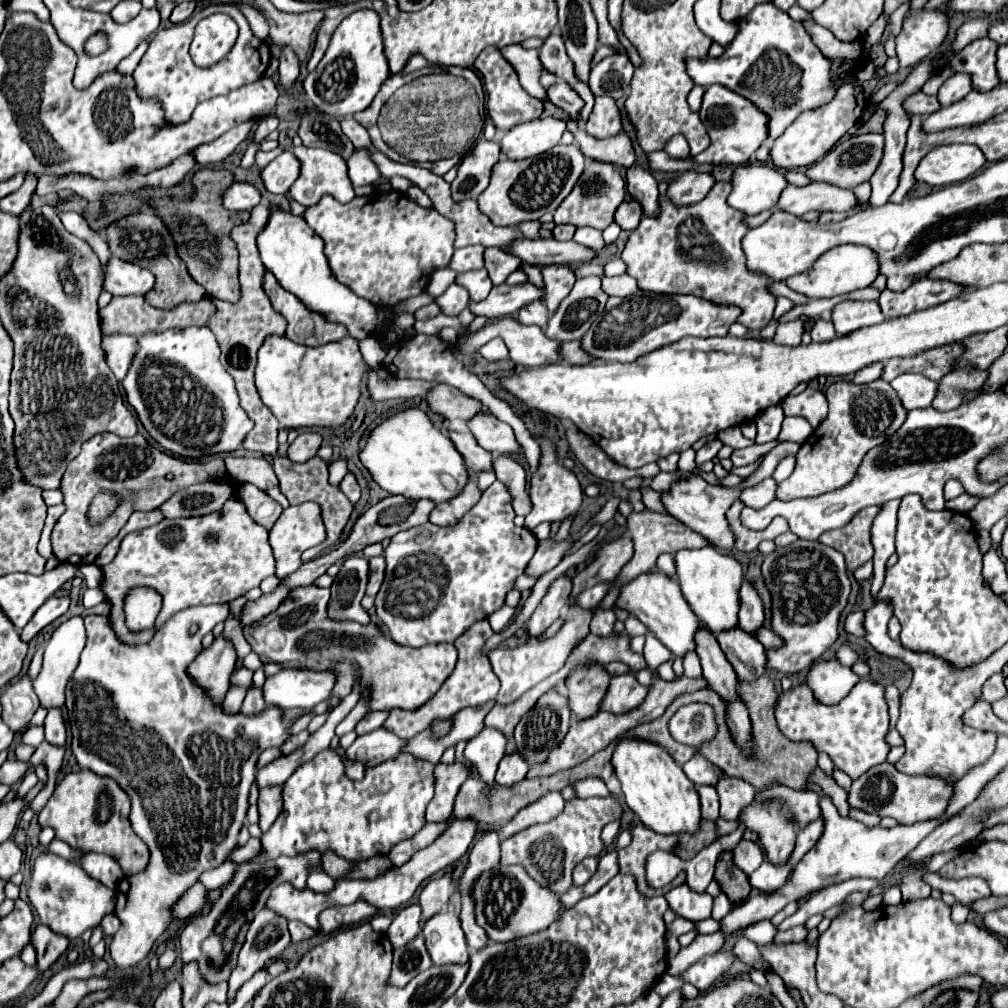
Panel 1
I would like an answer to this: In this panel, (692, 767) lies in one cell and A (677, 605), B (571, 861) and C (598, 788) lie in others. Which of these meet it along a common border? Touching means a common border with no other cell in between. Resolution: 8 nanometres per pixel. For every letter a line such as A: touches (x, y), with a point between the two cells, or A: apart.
A: apart
B: apart
C: apart

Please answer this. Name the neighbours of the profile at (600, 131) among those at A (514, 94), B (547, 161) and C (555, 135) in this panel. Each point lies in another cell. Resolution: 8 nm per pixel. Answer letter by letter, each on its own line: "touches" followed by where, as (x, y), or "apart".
A: apart
B: apart
C: apart

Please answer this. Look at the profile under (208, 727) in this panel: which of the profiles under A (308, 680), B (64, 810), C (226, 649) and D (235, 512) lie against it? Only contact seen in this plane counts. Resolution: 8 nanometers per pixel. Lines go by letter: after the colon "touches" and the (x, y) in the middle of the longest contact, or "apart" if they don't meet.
A: touches (275, 706)
B: touches (129, 814)
C: touches (195, 682)
D: touches (189, 607)

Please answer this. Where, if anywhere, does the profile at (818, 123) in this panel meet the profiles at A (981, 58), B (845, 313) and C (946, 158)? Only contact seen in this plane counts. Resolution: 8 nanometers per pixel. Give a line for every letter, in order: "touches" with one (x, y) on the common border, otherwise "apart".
A: apart
B: apart
C: apart

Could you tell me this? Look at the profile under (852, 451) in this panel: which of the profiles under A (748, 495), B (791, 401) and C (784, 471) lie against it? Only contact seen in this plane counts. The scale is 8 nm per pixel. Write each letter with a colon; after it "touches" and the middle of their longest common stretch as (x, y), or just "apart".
A: touches (775, 490)
B: touches (827, 413)
C: touches (791, 473)

